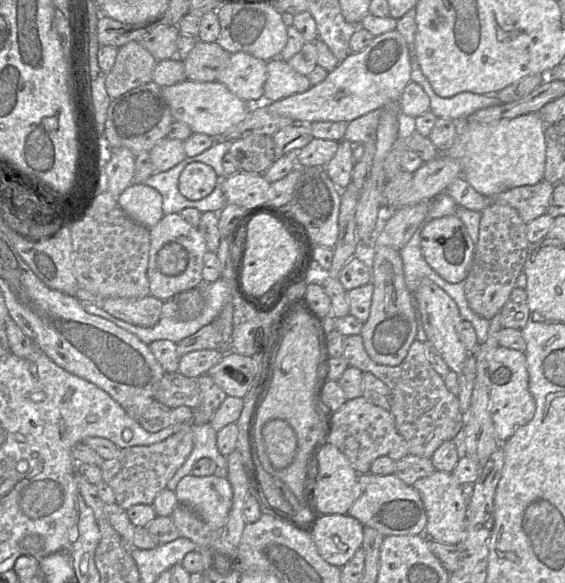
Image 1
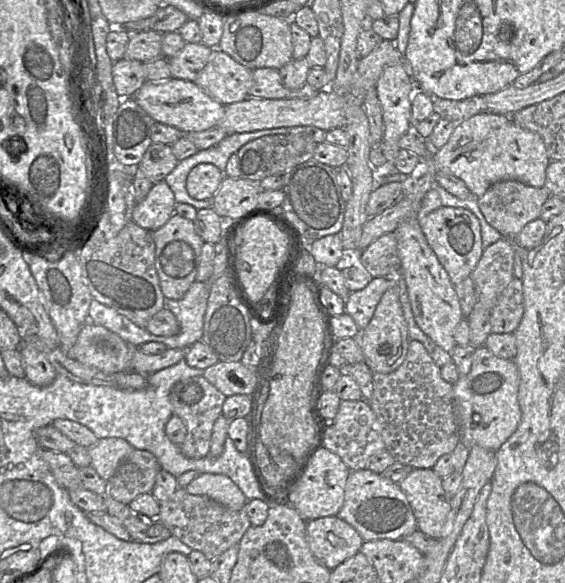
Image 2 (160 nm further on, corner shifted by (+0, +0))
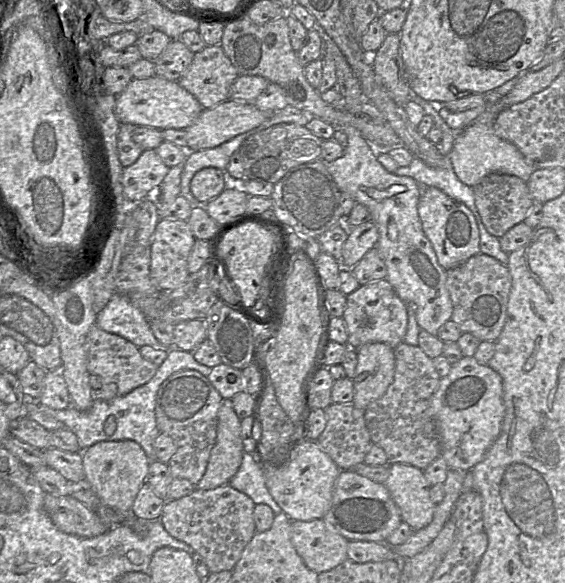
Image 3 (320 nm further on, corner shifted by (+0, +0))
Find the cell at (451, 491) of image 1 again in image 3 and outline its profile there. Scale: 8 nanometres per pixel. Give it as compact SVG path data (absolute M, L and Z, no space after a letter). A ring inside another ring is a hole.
M405 463L389 464L389 476L383 483L388 489L393 501L397 505L402 521L414 530L420 530L433 520L436 505L430 495L431 485L424 475L424 471Z

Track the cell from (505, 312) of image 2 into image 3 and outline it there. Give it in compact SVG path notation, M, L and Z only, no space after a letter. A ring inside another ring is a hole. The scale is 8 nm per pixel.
M483 253L468 258L463 264L446 270L446 286L453 305L451 320L462 333L471 333L480 341L496 341L507 316L512 286L508 266Z

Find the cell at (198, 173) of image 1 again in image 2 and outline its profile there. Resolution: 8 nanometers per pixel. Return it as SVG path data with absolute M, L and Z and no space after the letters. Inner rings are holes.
M200 163L193 167L186 179L186 189L195 200L211 201L219 189L224 172L215 165Z

